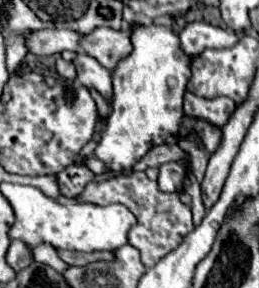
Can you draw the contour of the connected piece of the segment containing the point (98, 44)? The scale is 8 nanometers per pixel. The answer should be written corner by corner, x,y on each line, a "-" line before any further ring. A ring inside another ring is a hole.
129,25
127,29
109,29
109,27
99,27
93,33
85,35
81,41
83,51
97,59
105,69
113,71
117,67
117,61
121,57
127,57
133,51
131,45
131,33
137,25

